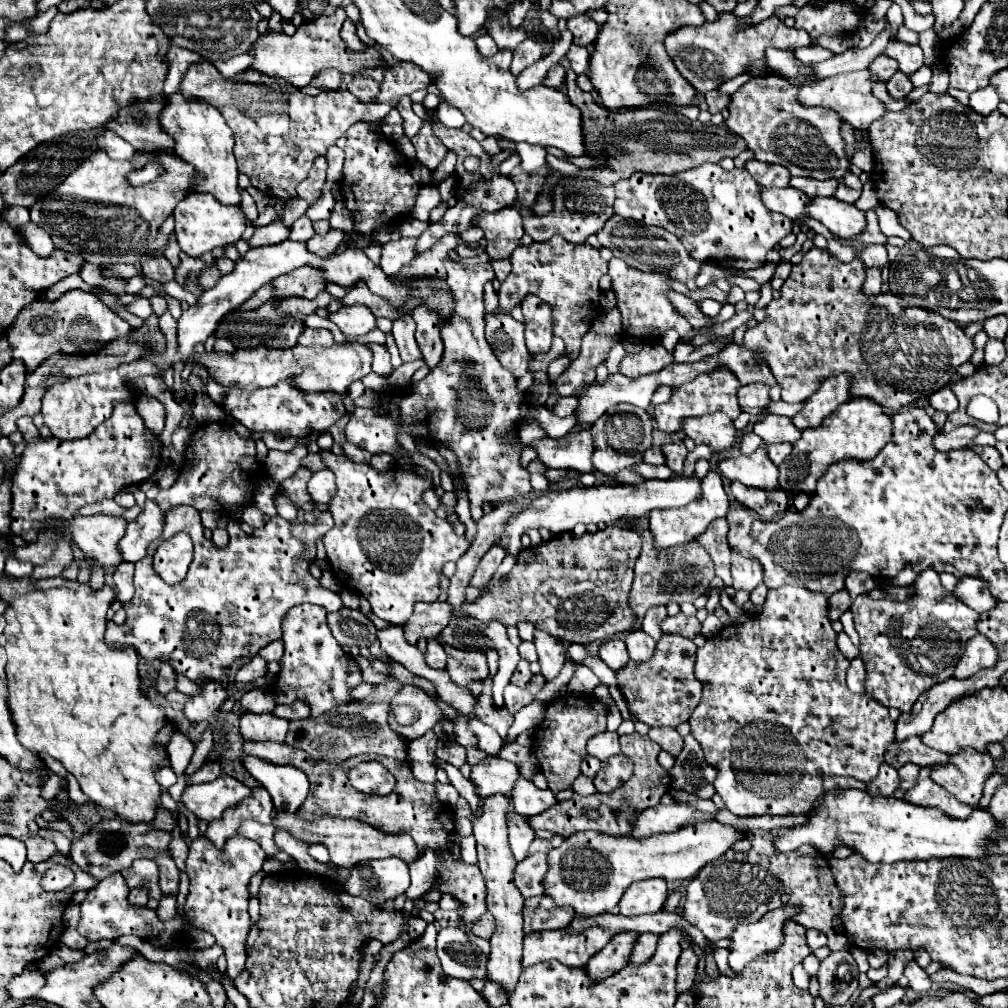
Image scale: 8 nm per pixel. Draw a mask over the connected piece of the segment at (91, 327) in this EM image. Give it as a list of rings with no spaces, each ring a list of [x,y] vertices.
[[[70,290],[56,302],[38,300],[26,306],[12,322],[12,328],[8,328],[8,340],[12,346],[12,356],[20,358],[28,370],[34,370],[54,352],[94,354],[104,344],[108,344],[108,340],[128,336],[130,332],[132,326],[120,316],[116,316],[94,294],[82,290]]]

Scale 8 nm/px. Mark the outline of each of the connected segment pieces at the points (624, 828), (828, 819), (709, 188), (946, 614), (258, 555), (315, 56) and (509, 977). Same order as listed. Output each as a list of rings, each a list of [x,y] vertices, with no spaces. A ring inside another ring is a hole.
[[[636,732],[628,734],[628,736],[620,736],[620,750],[624,756],[628,756],[634,762],[634,776],[628,782],[624,782],[620,788],[612,790],[612,796],[600,794],[600,792],[596,792],[592,796],[574,794],[570,800],[558,802],[558,806],[554,806],[550,812],[540,814],[540,818],[538,816],[528,818],[528,824],[534,830],[538,830],[538,828],[542,830],[542,828],[550,826],[552,832],[562,834],[564,838],[568,838],[576,832],[586,832],[586,830],[594,830],[594,832],[612,836],[630,835],[636,812],[642,812],[644,808],[660,802],[660,798],[670,788],[670,776],[656,760],[660,746],[656,742],[652,742],[648,736],[640,736]],[[548,814],[550,814],[550,822],[548,822]]]
[[[862,790],[824,792],[806,814],[808,822],[802,828],[790,828],[784,834],[774,834],[772,846],[776,852],[792,852],[802,844],[814,846],[820,854],[832,856],[838,846],[846,846],[862,854],[868,862],[900,862],[900,860],[930,860],[930,858],[986,858],[988,836],[996,828],[996,820],[986,810],[974,810],[968,820],[944,816],[938,808],[922,808],[906,800],[870,796]]]
[[[702,164],[694,170],[686,170],[682,174],[644,174],[636,172],[628,180],[620,180],[616,186],[616,202],[614,210],[618,216],[626,220],[640,220],[644,224],[662,226],[668,232],[676,234],[680,242],[686,246],[688,254],[694,260],[718,260],[728,270],[754,270],[766,264],[766,254],[778,246],[778,242],[792,232],[792,220],[780,216],[778,212],[768,212],[764,202],[760,200],[760,186],[748,174],[748,170],[722,170],[718,164]]]
[[[932,568],[920,572],[910,588],[912,596],[906,602],[872,600],[864,594],[850,608],[860,634],[860,658],[866,666],[866,694],[900,712],[908,712],[930,686],[948,680],[966,642],[978,634],[978,612],[948,592]]]
[[[176,506],[166,512],[166,526],[158,540],[148,546],[144,560],[136,562],[134,586],[136,594],[130,603],[124,604],[126,629],[134,628],[134,648],[146,660],[166,660],[178,672],[182,672],[192,682],[202,684],[204,680],[220,680],[230,664],[244,656],[256,656],[264,646],[282,638],[282,620],[286,612],[298,604],[318,604],[328,612],[340,610],[344,604],[340,594],[330,592],[320,586],[310,574],[310,564],[316,556],[316,540],[322,538],[334,526],[332,514],[324,510],[314,524],[306,520],[288,522],[282,516],[264,516],[264,526],[256,528],[252,534],[242,532],[236,524],[228,526],[230,542],[226,548],[216,548],[214,542],[204,538],[204,526],[200,512],[192,506]],[[178,532],[186,532],[194,542],[194,562],[190,564],[188,576],[176,586],[166,584],[152,568],[152,554],[156,552],[160,540],[172,538]]]
[[[338,7],[330,14],[324,14],[312,22],[302,24],[294,36],[272,34],[272,32],[268,36],[260,36],[256,40],[256,44],[250,46],[250,50],[256,56],[252,68],[256,68],[258,72],[262,72],[266,76],[284,78],[284,80],[296,84],[296,88],[310,84],[312,78],[316,78],[322,70],[328,70],[328,68],[336,68],[338,72],[350,74],[350,76],[358,76],[364,68],[376,68],[376,66],[386,68],[386,62],[378,48],[370,46],[366,50],[354,52],[344,44],[344,40],[340,38],[340,31],[346,18],[344,9]]]
[[[494,794],[486,798],[484,814],[480,818],[474,818],[474,836],[476,836],[476,850],[478,850],[478,866],[488,886],[486,904],[492,916],[496,918],[496,932],[490,938],[490,962],[488,962],[488,980],[494,980],[502,984],[508,992],[514,990],[518,984],[518,976],[522,972],[520,964],[520,952],[522,952],[522,904],[524,898],[518,892],[514,880],[512,880],[512,868],[516,868],[516,860],[512,856],[510,844],[508,844],[508,824],[506,824],[506,812],[508,812],[508,798],[504,794]]]

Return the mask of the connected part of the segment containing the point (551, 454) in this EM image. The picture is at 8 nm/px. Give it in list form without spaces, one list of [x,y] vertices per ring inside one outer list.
[[[564,434],[554,440],[544,436],[542,440],[534,440],[530,446],[536,448],[538,460],[548,468],[574,468],[580,472],[592,470],[592,434]]]

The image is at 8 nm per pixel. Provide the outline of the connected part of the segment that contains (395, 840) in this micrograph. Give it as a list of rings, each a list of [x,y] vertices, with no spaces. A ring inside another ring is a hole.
[[[276,812],[272,824],[276,828],[286,828],[286,832],[290,832],[296,840],[304,840],[306,844],[324,844],[330,852],[330,862],[342,868],[352,868],[364,860],[380,860],[380,858],[390,858],[396,856],[400,860],[404,860],[406,864],[412,864],[414,860],[418,860],[416,856],[416,844],[412,842],[412,838],[408,834],[384,834],[360,820],[344,820],[344,818],[330,818],[330,816],[322,816],[320,820],[300,820],[296,814],[288,814],[288,812]]]

